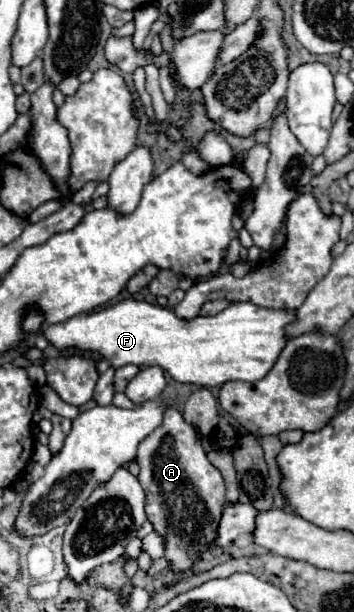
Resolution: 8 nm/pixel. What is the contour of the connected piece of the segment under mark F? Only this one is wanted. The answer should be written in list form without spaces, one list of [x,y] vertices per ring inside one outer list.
[[[123,300],[111,308],[105,308],[101,312],[81,314],[67,322],[53,324],[45,328],[45,338],[55,344],[59,350],[63,348],[79,348],[83,352],[99,352],[101,356],[109,358],[113,368],[121,368],[125,364],[137,364],[137,366],[161,366],[169,376],[177,382],[185,384],[197,384],[197,386],[221,386],[229,380],[245,380],[255,382],[263,378],[271,366],[275,364],[279,352],[285,346],[285,334],[283,328],[287,322],[295,318],[293,312],[287,310],[267,310],[261,306],[255,306],[251,302],[237,302],[225,308],[221,314],[215,316],[197,316],[197,318],[177,318],[171,308],[163,308],[149,302],[139,300]]]

